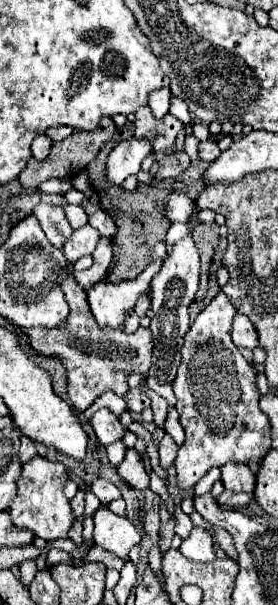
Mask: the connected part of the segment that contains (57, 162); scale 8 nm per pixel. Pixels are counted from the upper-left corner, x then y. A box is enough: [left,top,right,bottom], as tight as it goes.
[19,117,115,189]

